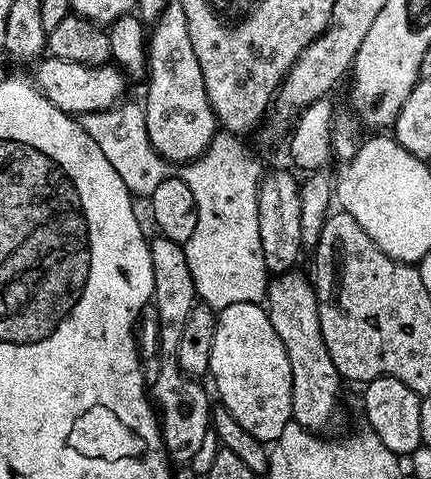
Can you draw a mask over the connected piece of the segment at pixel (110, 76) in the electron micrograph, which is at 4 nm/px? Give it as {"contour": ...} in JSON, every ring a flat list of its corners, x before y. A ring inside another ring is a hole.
{"contour":[[46,56,44,59,38,60,36,65,37,70,31,74,32,80,41,90,41,94,64,113,70,115,91,113,93,115,98,111,109,111,125,97,123,95,125,85,127,86,127,78,121,69,113,63,84,65,83,63,67,63,67,59]]}

